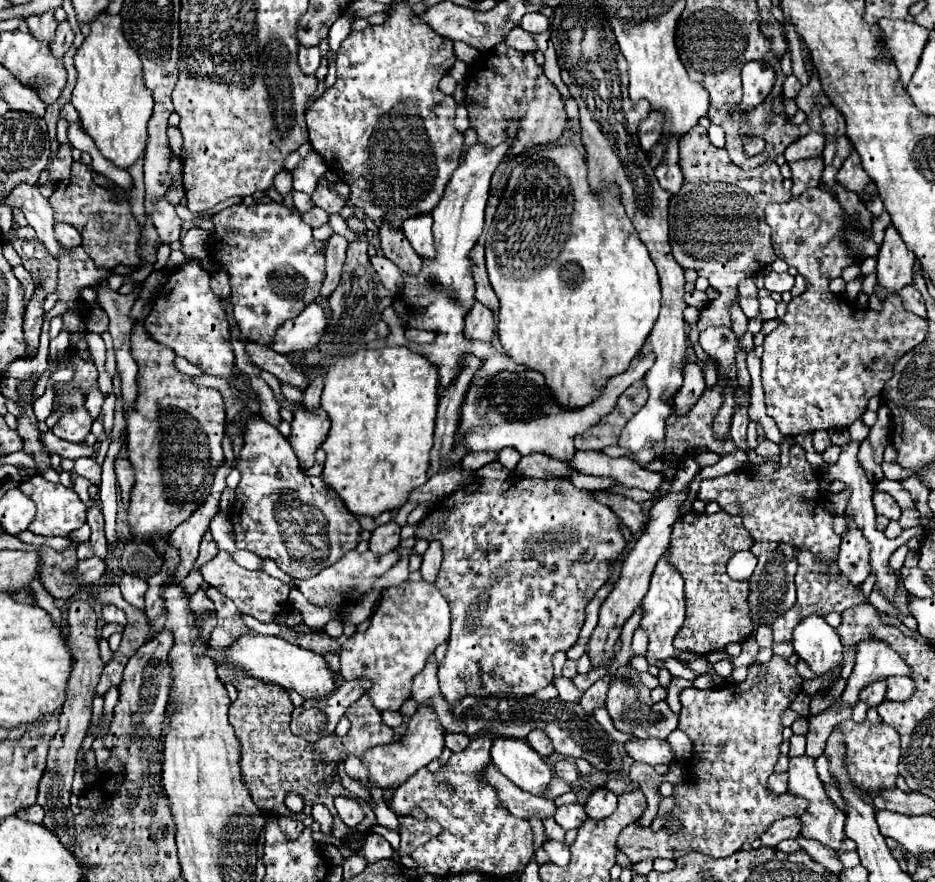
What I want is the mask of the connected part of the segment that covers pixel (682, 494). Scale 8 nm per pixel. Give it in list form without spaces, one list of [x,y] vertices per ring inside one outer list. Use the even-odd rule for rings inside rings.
[[[687,460],[687,464],[683,464],[683,468],[677,470],[677,476],[675,476],[675,482],[673,482],[673,488],[671,492],[657,500],[655,506],[651,508],[651,522],[647,526],[647,532],[635,542],[633,550],[629,552],[629,556],[625,558],[623,562],[623,568],[621,568],[621,576],[613,588],[613,592],[605,598],[605,602],[601,604],[601,610],[599,610],[599,624],[597,628],[593,630],[593,636],[587,644],[587,656],[591,660],[591,668],[601,668],[605,666],[613,656],[615,656],[615,650],[613,646],[617,644],[619,636],[621,636],[621,628],[625,624],[625,620],[641,606],[643,602],[643,596],[647,594],[647,588],[649,588],[649,580],[651,580],[651,572],[659,560],[659,556],[667,550],[669,546],[669,536],[671,536],[671,530],[673,530],[673,524],[675,520],[679,518],[679,506],[685,502],[687,498],[687,484],[697,476],[699,472],[699,464],[693,460]]]

